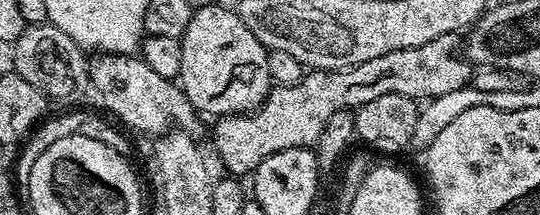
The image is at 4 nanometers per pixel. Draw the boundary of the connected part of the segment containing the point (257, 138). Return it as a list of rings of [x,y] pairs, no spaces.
[[[457,34],[439,36],[415,48],[387,52],[387,56],[375,56],[375,60],[367,60],[352,66],[350,70],[310,69],[299,80],[299,84],[274,85],[256,110],[218,117],[213,126],[213,146],[230,175],[248,175],[275,152],[300,146],[312,147],[319,140],[319,132],[323,132],[327,120],[335,112],[353,110],[376,100],[378,96],[388,94],[414,100],[438,98],[443,96],[443,92],[455,92],[470,85],[469,69],[470,63],[459,49]]]

